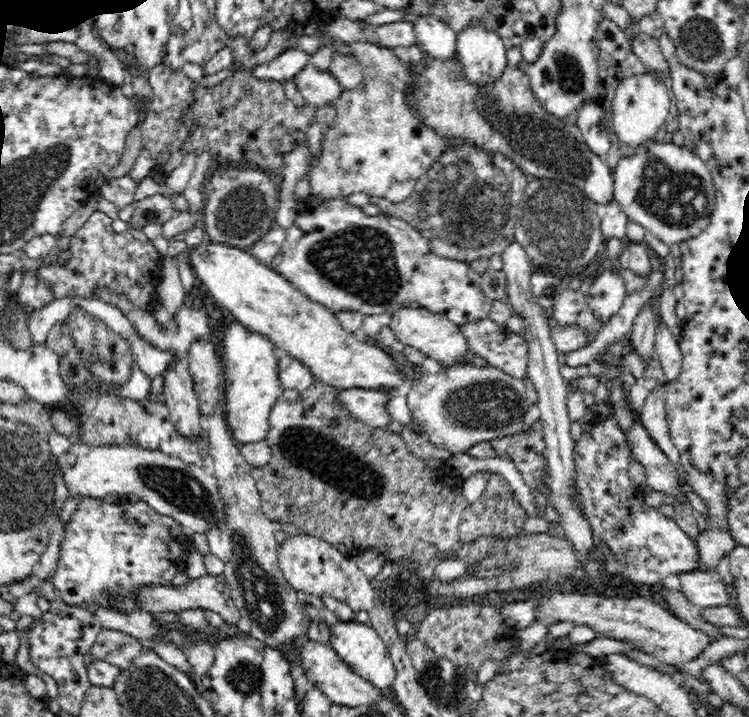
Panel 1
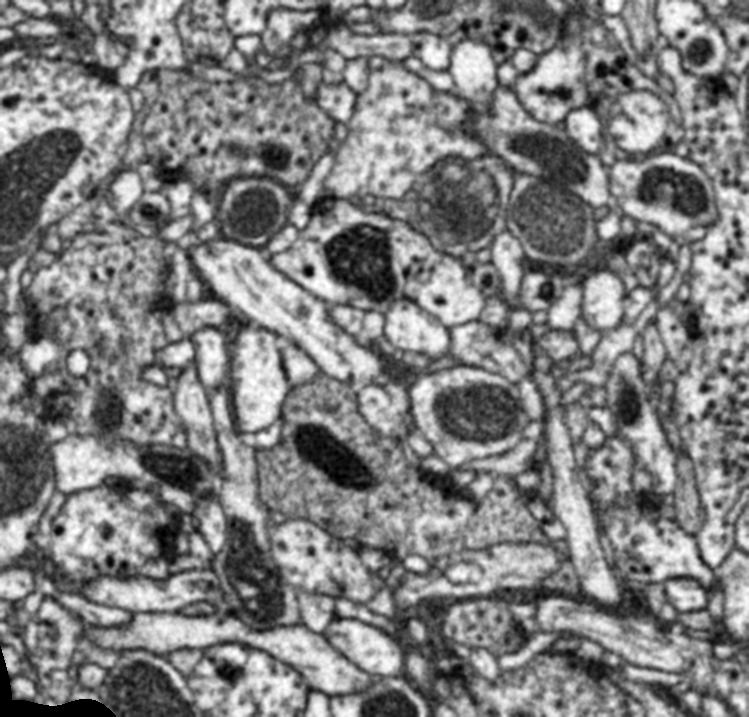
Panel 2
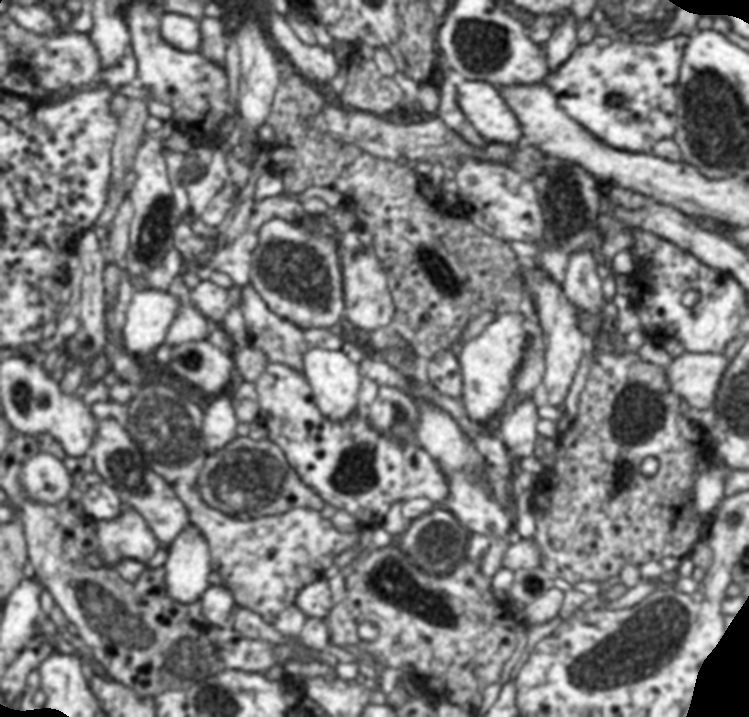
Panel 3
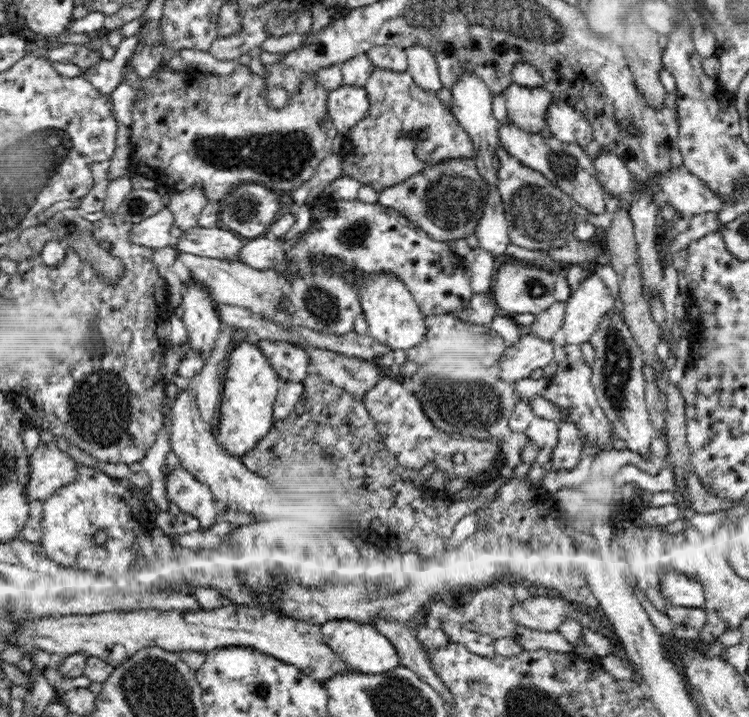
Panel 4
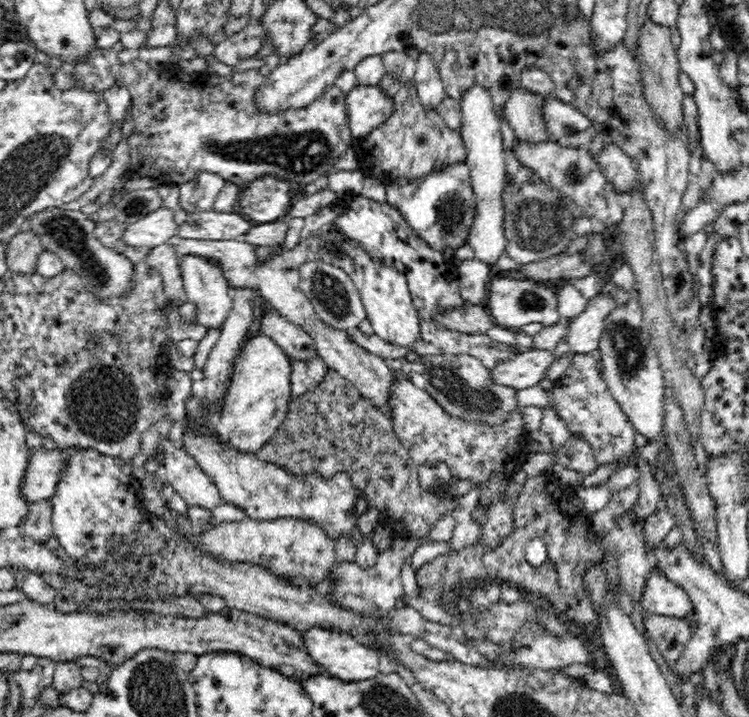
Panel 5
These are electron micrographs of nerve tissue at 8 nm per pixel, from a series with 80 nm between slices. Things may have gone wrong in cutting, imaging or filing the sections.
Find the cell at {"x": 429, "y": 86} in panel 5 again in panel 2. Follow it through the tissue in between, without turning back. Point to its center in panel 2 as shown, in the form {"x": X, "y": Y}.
{"x": 435, "y": 52}

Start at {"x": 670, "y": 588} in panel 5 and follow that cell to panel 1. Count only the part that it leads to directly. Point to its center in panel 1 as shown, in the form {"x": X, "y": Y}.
{"x": 705, "y": 589}

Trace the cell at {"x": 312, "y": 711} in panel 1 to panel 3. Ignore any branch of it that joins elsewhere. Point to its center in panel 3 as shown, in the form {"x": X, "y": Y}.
{"x": 562, "y": 44}

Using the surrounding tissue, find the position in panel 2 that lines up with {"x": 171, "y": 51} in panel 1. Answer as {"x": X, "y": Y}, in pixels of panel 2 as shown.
{"x": 178, "y": 48}

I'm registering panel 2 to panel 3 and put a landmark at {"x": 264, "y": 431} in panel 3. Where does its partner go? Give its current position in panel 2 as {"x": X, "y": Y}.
{"x": 461, "y": 255}

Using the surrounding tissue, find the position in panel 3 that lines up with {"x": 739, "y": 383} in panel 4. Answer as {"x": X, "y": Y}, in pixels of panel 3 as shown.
{"x": 39, "y": 194}

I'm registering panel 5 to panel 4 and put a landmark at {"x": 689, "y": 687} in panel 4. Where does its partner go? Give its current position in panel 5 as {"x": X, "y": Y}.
{"x": 677, "y": 703}

